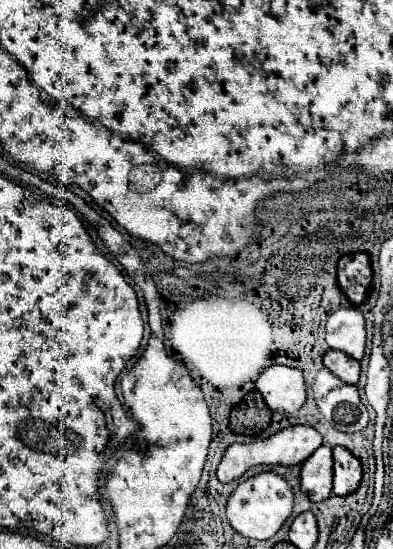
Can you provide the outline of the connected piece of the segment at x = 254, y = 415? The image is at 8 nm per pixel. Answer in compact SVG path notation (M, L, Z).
M253 390L231 410L229 428L235 434L255 436L263 432L269 426L269 422L271 422L271 410L267 408L261 394Z

